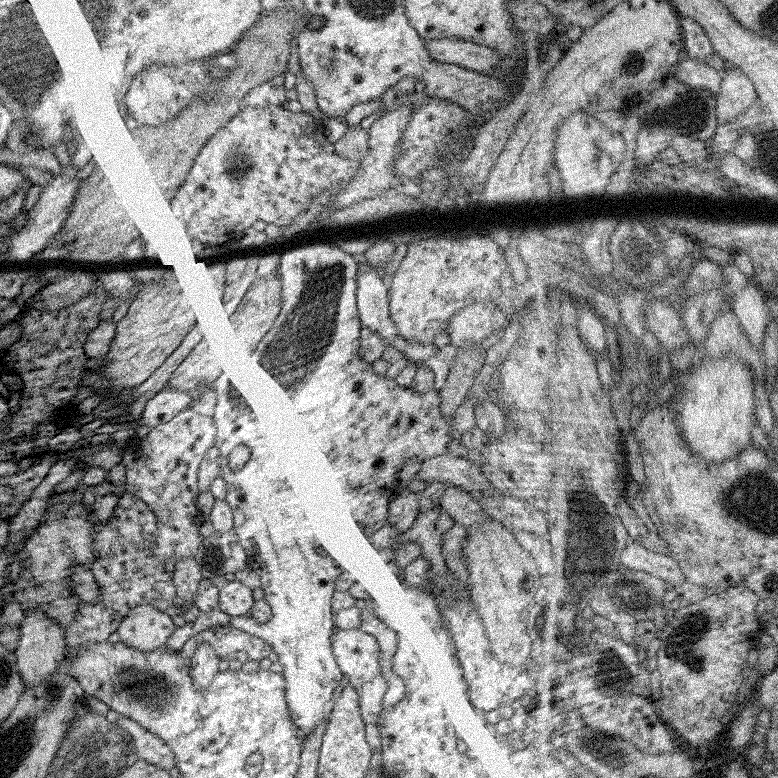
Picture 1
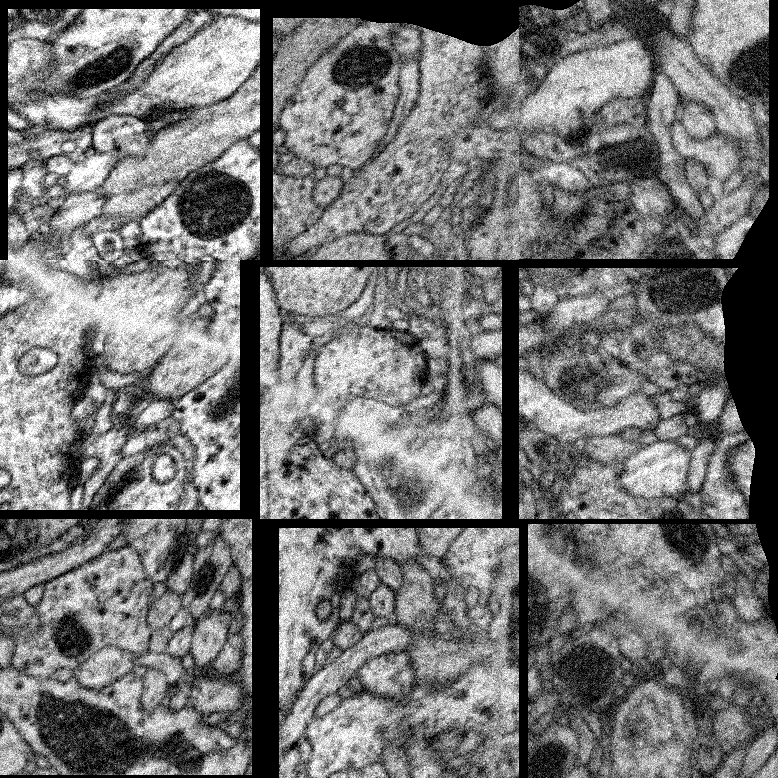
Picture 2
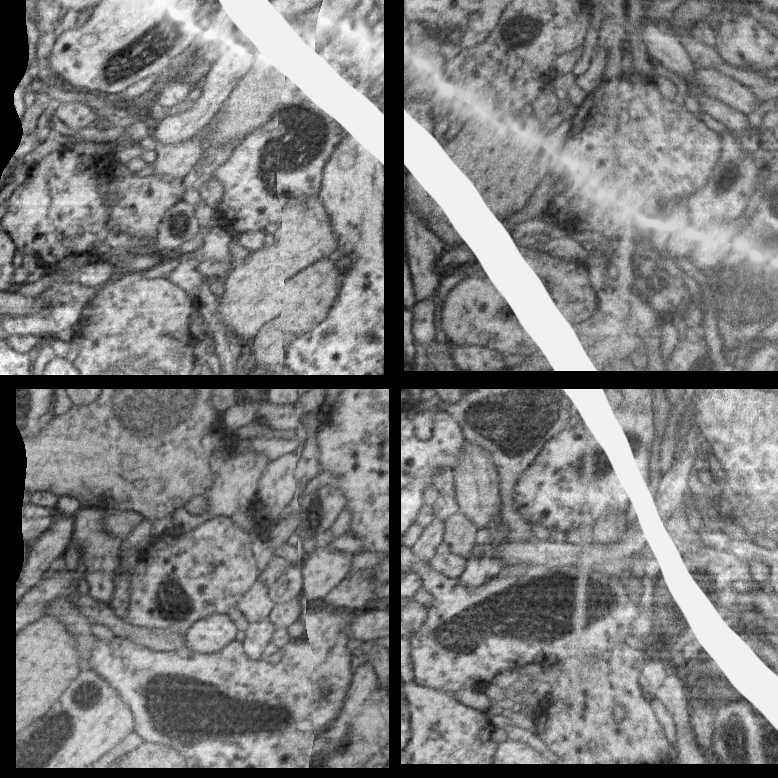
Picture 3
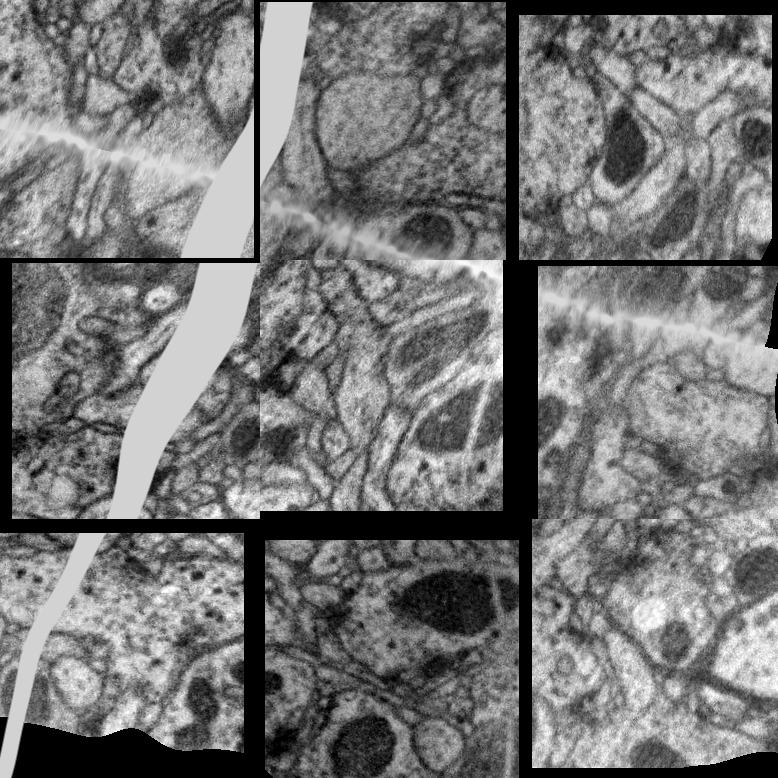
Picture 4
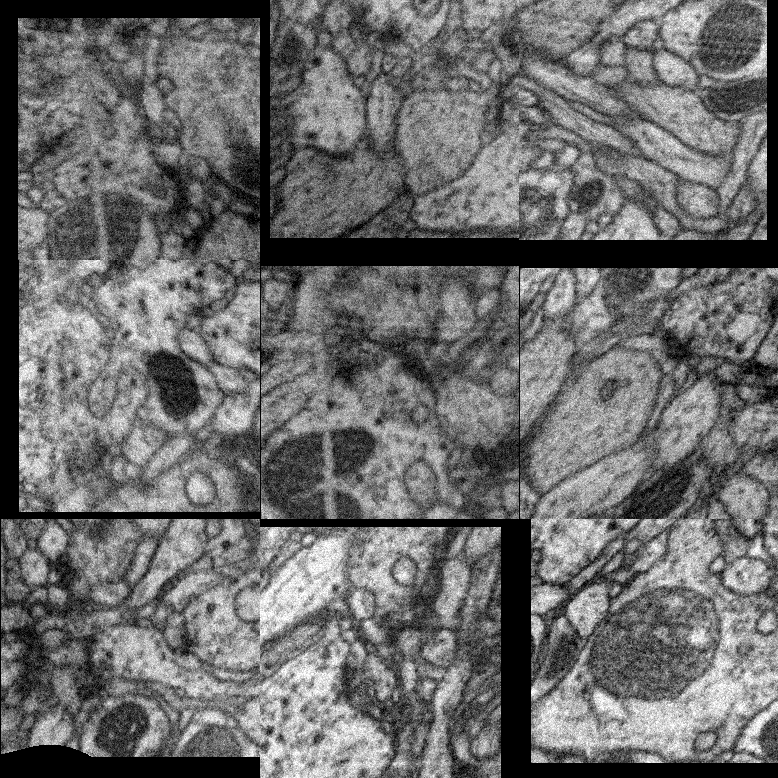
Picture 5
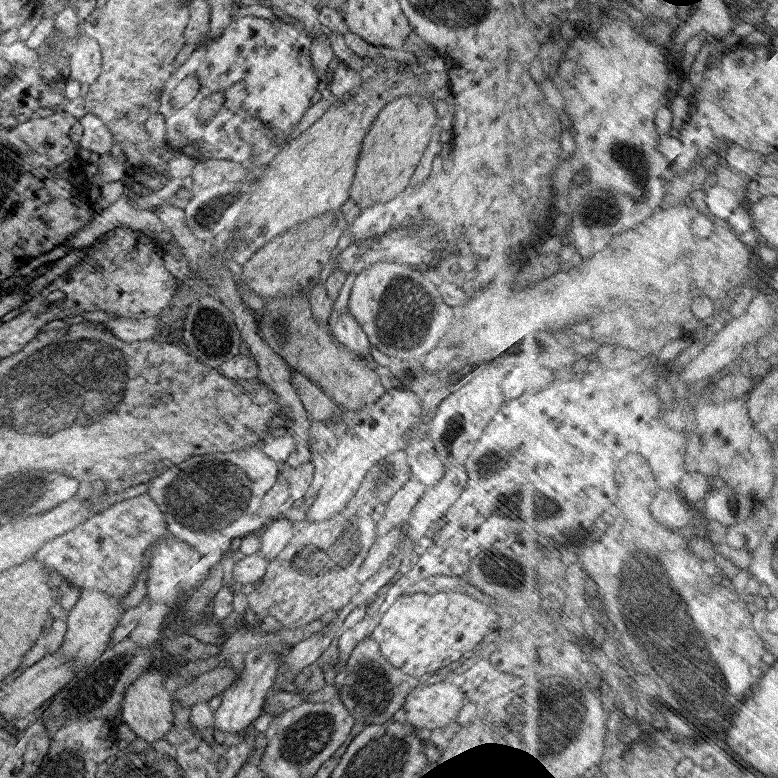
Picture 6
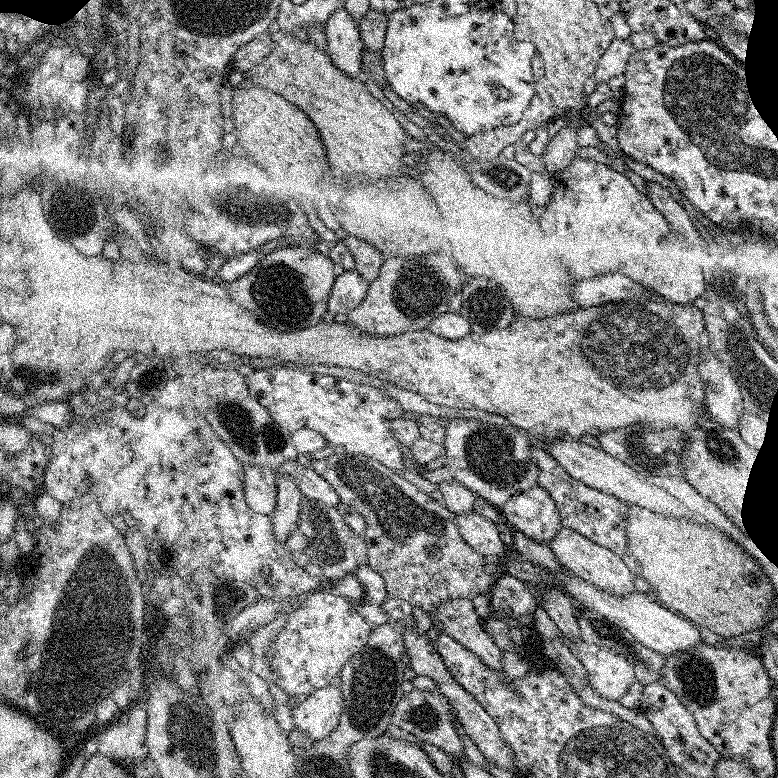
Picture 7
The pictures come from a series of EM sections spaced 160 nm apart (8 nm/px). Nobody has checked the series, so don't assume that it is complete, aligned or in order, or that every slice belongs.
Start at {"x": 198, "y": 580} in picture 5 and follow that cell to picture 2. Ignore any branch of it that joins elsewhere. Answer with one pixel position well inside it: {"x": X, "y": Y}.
{"x": 207, "y": 696}

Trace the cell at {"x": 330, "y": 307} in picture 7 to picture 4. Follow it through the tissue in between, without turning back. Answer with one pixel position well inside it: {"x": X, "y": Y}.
{"x": 375, "y": 284}

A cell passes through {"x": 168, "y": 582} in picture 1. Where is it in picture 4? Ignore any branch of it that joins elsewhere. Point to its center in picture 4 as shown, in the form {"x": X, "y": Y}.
{"x": 48, "y": 478}

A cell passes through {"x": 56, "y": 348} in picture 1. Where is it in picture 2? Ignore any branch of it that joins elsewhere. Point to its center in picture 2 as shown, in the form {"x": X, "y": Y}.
{"x": 28, "y": 426}

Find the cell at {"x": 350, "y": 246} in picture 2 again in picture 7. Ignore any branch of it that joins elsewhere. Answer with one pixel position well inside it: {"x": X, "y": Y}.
{"x": 271, "y": 132}

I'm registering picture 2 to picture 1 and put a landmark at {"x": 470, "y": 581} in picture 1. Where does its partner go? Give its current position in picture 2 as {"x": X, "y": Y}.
{"x": 412, "y": 675}

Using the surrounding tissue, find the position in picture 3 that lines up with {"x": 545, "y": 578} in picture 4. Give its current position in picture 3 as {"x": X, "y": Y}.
{"x": 619, "y": 625}

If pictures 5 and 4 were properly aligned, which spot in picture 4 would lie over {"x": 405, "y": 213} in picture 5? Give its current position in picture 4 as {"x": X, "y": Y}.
{"x": 315, "y": 175}

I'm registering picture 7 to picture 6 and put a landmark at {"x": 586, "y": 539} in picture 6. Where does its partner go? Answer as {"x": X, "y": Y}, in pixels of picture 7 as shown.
{"x": 146, "y": 563}

